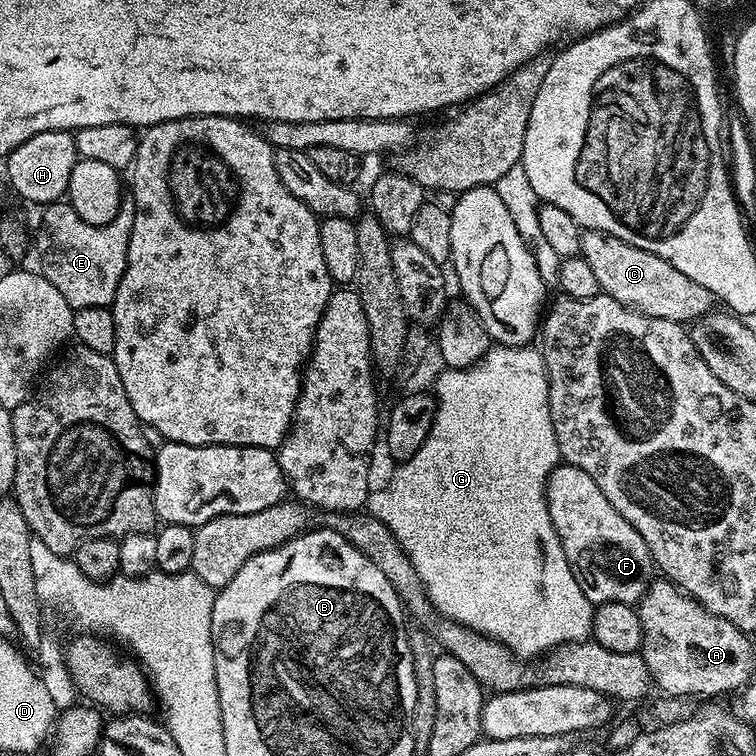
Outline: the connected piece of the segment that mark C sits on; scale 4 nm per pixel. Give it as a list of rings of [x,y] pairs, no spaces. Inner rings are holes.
[[[602,230],[581,231],[579,256],[590,265],[598,278],[601,293],[635,312],[687,325],[699,316],[713,311],[714,297],[710,290],[706,290],[706,286],[698,286],[694,278],[686,278],[686,274],[682,274],[682,270],[675,266],[670,266],[666,258],[658,258],[658,254],[642,250],[642,246],[630,246],[630,242],[614,238],[614,234],[606,234]]]

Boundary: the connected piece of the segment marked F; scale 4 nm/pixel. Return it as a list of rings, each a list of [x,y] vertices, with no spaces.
[[[563,462],[557,464],[544,489],[550,510],[550,522],[554,522],[554,530],[562,542],[562,550],[570,562],[572,573],[582,586],[582,594],[586,594],[593,606],[606,602],[639,605],[654,579],[652,551],[648,549],[646,542],[642,542],[642,534],[638,534],[638,530],[634,530],[634,526],[630,526],[630,522],[626,522],[626,518],[622,518],[622,514],[618,514],[614,506],[610,506],[606,494],[598,490],[598,482],[594,482],[594,478],[586,474],[586,470],[578,470],[578,466]]]

